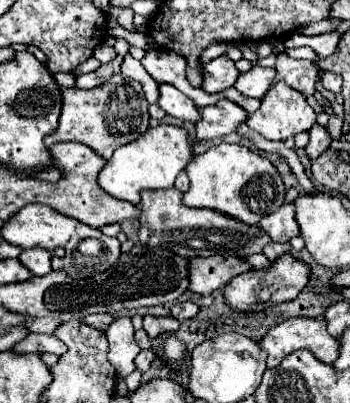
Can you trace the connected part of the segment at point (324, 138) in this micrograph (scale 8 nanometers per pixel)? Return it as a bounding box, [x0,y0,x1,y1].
[306,124,332,160]

